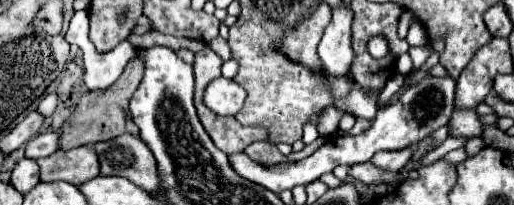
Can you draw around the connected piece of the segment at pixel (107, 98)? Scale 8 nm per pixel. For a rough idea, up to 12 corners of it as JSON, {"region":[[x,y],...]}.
{"region":[[132,58],[106,90],[82,94],[58,150],[138,134],[128,102],[144,74]]}

